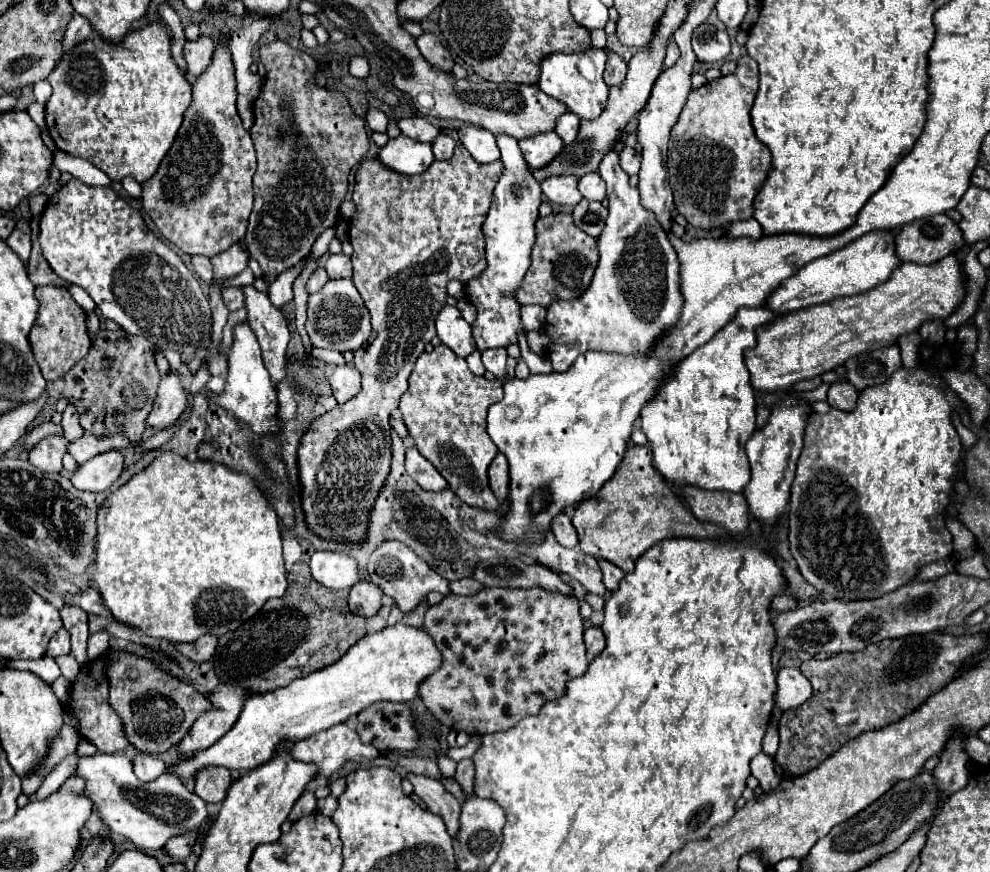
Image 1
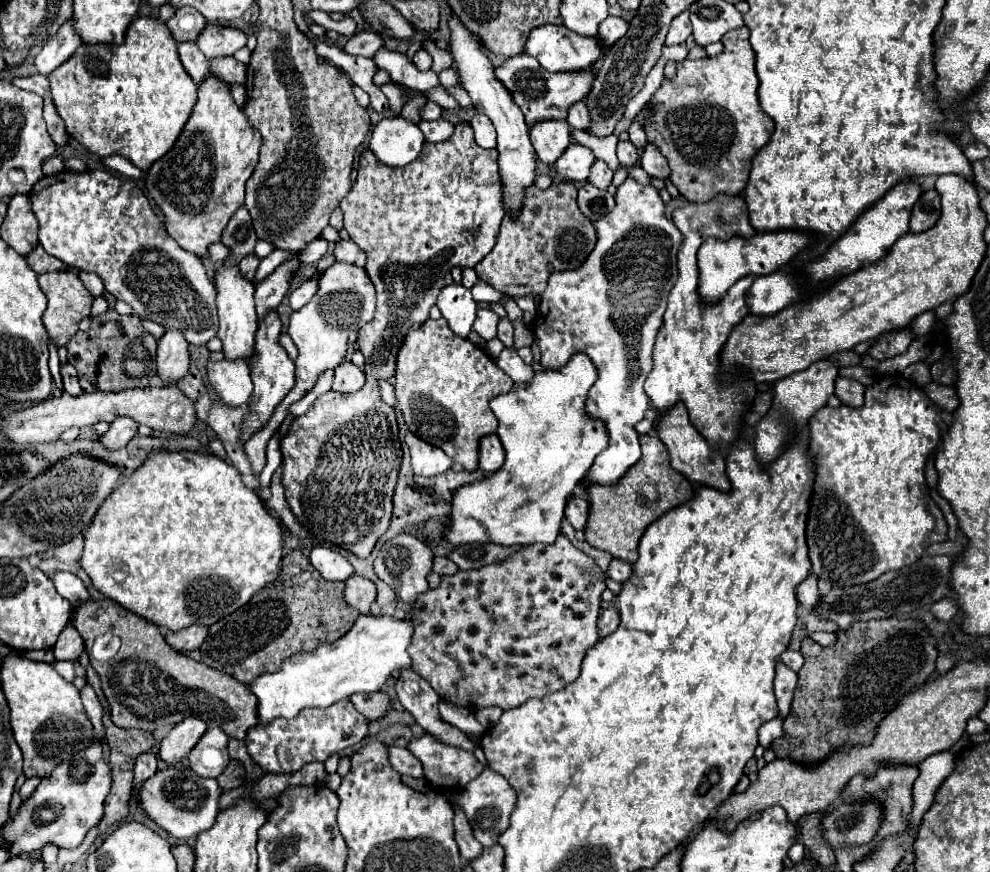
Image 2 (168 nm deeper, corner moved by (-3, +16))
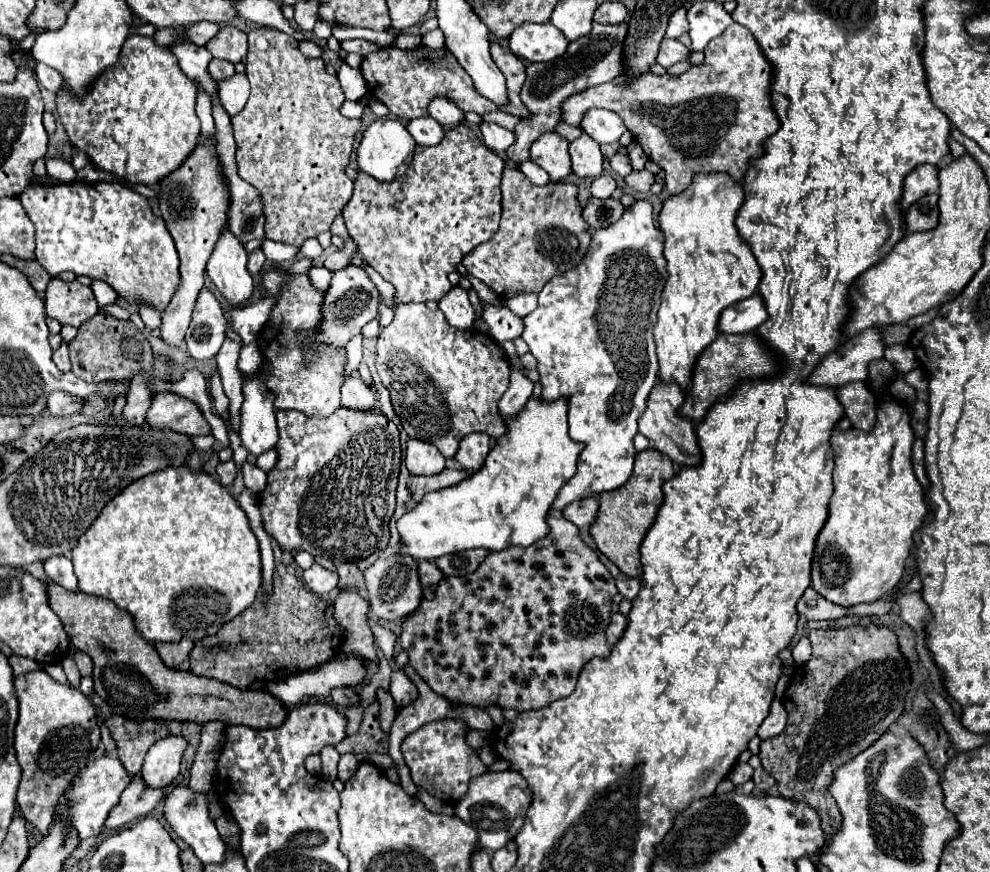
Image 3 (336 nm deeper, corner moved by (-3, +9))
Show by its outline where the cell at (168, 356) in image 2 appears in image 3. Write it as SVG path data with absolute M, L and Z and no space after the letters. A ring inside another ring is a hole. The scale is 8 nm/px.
M199 137L199 145L189 155L189 159L167 179L159 183L159 209L161 217L167 223L169 233L175 239L179 251L179 273L181 283L175 289L169 305L161 313L161 337L169 345L181 345L185 339L185 331L191 321L191 311L195 307L195 299L203 289L203 275L207 259L221 235L221 229L227 223L227 207L229 207L229 191L227 181L221 173L221 165L215 153L215 143Z

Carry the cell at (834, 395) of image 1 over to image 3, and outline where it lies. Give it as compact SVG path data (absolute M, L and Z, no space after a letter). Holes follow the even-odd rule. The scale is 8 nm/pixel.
M863 381L847 383L837 391L841 405L845 407L845 415L855 429L871 431L875 425L875 397L863 385Z

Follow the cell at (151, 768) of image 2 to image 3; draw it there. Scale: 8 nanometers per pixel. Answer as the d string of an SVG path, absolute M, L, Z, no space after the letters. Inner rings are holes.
M137 775L121 795L121 803L109 813L105 827L121 829L125 823L133 823L153 811L153 807L161 801L163 793L159 789L149 789L143 785L143 779Z

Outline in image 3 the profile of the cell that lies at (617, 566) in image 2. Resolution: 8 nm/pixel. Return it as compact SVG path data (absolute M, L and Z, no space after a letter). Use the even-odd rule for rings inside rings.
M621 577L621 579L617 579L617 589L619 589L619 593L625 599L633 601L637 597L639 589L641 589L641 581L639 579L633 579L633 577Z

